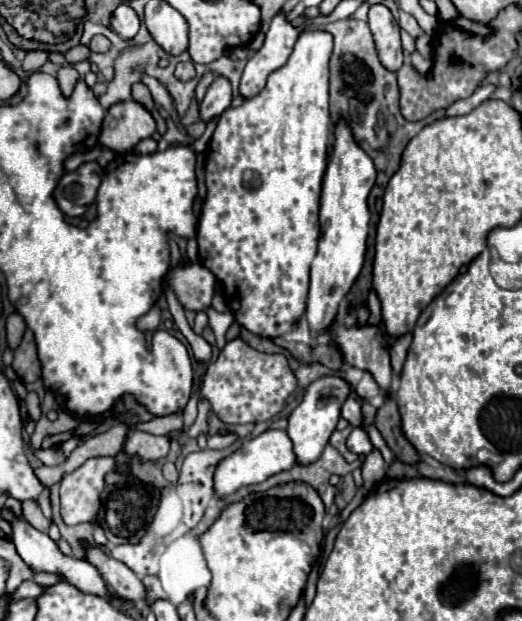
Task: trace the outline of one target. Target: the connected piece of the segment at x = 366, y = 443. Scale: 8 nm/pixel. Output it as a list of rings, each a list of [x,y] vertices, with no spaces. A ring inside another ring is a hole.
[[[355,426],[353,432],[351,432],[349,438],[347,438],[347,448],[349,448],[351,452],[355,452],[355,454],[369,454],[369,452],[373,450],[373,444],[371,444],[367,432],[365,432],[363,428]]]

